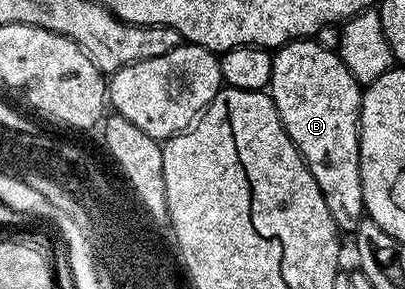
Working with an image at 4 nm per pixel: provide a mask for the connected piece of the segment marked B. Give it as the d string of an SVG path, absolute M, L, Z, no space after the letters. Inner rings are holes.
M309 37L275 48L270 94L290 141L294 141L314 181L318 181L318 189L322 189L336 230L355 233L366 218L360 172L361 84L336 51Z

